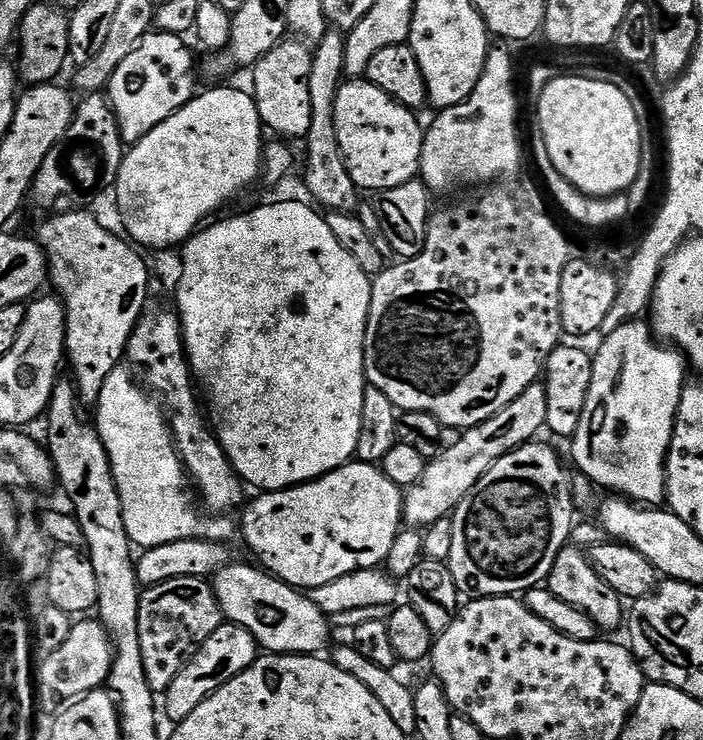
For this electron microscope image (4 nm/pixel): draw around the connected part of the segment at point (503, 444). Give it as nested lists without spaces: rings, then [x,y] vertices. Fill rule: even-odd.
[[[543,383],[531,384],[517,400],[510,402],[498,414],[486,418],[477,428],[461,431],[455,446],[445,448],[434,460],[428,461],[428,468],[422,474],[420,483],[404,492],[403,523],[416,530],[427,529],[428,525],[446,520],[456,511],[456,507],[474,490],[474,486],[506,454],[515,448],[535,441],[536,436],[546,428],[546,390]]]

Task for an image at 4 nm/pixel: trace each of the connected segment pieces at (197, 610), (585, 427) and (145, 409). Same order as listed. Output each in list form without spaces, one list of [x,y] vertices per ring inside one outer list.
[[[198,576],[170,578],[170,582],[145,587],[138,606],[138,642],[142,646],[142,670],[146,670],[146,682],[150,682],[152,693],[167,692],[170,682],[182,674],[182,666],[186,666],[186,662],[198,654],[202,642],[206,642],[206,638],[210,638],[210,634],[214,634],[214,630],[218,630],[223,623],[224,611],[220,608],[215,587],[207,579]]]
[[[631,320],[629,324],[618,326],[618,330],[614,330],[614,334],[603,337],[601,346],[592,356],[592,377],[590,378],[590,394],[586,394],[586,406],[582,410],[582,422],[578,422],[578,430],[576,435],[571,437],[572,444],[572,460],[577,464],[579,475],[588,477],[593,485],[599,486],[601,489],[609,488],[609,493],[619,494],[621,497],[627,498],[640,506],[660,506],[665,503],[666,497],[666,462],[668,461],[668,451],[670,450],[670,442],[674,434],[674,426],[676,425],[676,415],[678,414],[678,406],[680,405],[680,395],[686,387],[686,379],[684,380],[684,368],[686,369],[686,357],[683,352],[675,347],[669,346],[667,343],[661,342],[654,335],[651,323],[641,322],[640,320]]]
[[[127,367],[115,368],[106,378],[106,386],[102,386],[94,412],[94,427],[110,458],[114,482],[118,486],[118,498],[122,498],[122,522],[126,522],[126,534],[137,549],[147,550],[154,546],[166,546],[166,542],[183,540],[209,540],[215,544],[231,545],[235,536],[237,539],[237,521],[235,524],[232,518],[224,514],[200,516],[201,509],[192,505],[190,477],[180,461],[180,453],[176,451],[176,441],[172,439],[166,413],[139,383],[134,382],[134,377]]]

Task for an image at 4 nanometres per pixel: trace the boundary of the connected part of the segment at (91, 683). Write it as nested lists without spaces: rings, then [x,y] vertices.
[[[77,619],[66,642],[47,653],[41,664],[39,661],[38,671],[34,676],[34,692],[38,697],[39,711],[41,708],[44,712],[52,712],[51,714],[59,713],[65,706],[79,700],[88,692],[103,689],[112,669],[113,655],[112,637],[99,619]]]

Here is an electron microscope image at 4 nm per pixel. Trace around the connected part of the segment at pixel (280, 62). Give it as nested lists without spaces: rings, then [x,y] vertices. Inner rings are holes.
[[[285,38],[251,69],[251,95],[256,98],[261,125],[273,137],[303,141],[310,130],[310,66],[313,49],[299,38]]]

